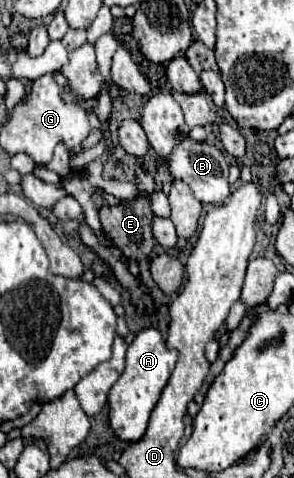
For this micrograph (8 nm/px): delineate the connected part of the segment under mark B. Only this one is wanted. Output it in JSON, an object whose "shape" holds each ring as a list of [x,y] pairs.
{"shape":[[[179,134],[179,142],[175,144],[175,150],[171,152],[171,156],[167,156],[165,164],[169,168],[169,176],[173,180],[187,182],[195,198],[201,200],[203,204],[223,204],[231,194],[229,182],[227,182],[229,164],[225,156],[221,154],[221,150],[217,150],[215,146],[207,142],[197,142],[187,134]]]}

